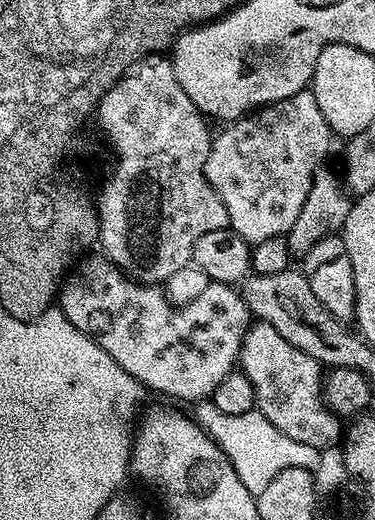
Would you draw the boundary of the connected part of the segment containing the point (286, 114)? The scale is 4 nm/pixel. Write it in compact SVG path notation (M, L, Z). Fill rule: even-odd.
M305 90L282 102L265 104L225 128L228 129L212 141L204 163L204 173L226 206L232 231L238 233L249 246L266 242L266 238L284 236L292 229L294 222L298 222L298 214L306 203L306 194L310 194L314 174L327 161L324 159L328 156L328 147L334 141L334 133L326 118L322 118L318 98L314 98L310 90Z

